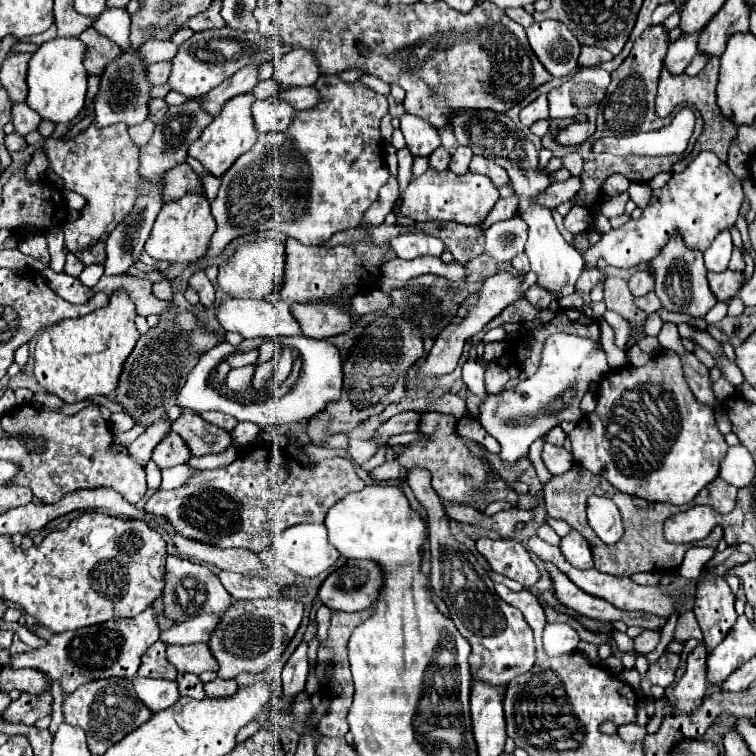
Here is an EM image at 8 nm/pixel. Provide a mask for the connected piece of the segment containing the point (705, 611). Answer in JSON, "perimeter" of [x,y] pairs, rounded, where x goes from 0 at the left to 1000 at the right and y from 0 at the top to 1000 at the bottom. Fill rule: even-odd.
{"perimeter":[[[938,750],[922,766],[922,792],[917,811],[930,835],[930,848],[946,858],[975,821],[972,784],[964,779],[959,763],[940,761]]]}

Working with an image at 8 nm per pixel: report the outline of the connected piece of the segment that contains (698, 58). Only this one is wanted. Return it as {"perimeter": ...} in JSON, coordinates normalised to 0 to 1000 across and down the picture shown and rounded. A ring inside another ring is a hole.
{"perimeter":[[[922,71],[911,87],[906,91],[905,97],[911,101],[919,101],[923,99],[927,93],[927,82],[930,87],[934,87],[935,82],[938,81],[939,75],[933,71]]]}

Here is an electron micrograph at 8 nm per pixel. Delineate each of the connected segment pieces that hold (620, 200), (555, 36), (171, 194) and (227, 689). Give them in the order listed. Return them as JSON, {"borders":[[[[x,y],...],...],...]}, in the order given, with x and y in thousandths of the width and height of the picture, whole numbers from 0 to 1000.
{"borders":[[[[824,255],[816,263],[806,263],[795,271],[795,282],[798,284],[824,284],[827,282],[827,269],[832,266],[832,258]]],[[[739,28],[705,30],[697,38],[702,65],[731,102],[750,102],[763,91],[766,54]]],[[[245,216],[245,218],[237,218],[226,226],[218,229],[216,234],[216,263],[218,266],[226,266],[226,263],[237,263],[242,261],[245,255],[269,255],[269,245],[266,239],[261,237],[261,231],[255,229],[255,224]]],[[[284,898],[279,903],[271,903],[271,922],[303,922],[303,919],[311,919],[313,914],[313,903],[308,898]]]]}

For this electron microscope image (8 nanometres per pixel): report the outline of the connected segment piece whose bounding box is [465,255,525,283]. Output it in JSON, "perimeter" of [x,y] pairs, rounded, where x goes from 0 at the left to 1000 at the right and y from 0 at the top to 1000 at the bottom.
{"perimeter":[[[636,337],[636,340],[626,343],[623,348],[615,351],[615,356],[620,361],[620,366],[618,366],[620,374],[639,374],[649,364],[655,364],[657,358],[673,358],[676,364],[689,364],[689,366],[694,364],[692,358],[681,356],[676,348],[657,348],[655,343],[647,343],[647,337]]]}

